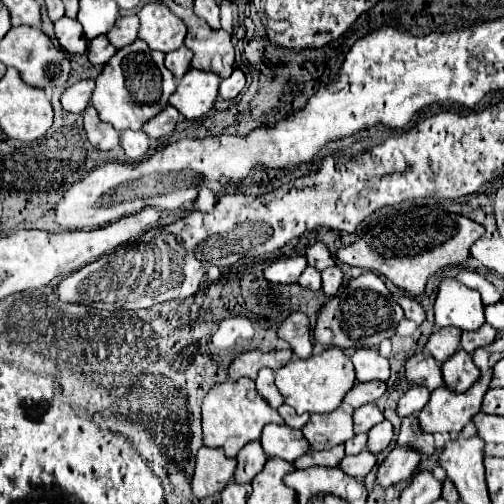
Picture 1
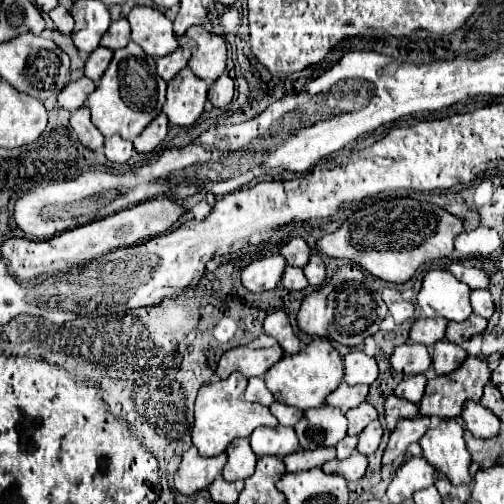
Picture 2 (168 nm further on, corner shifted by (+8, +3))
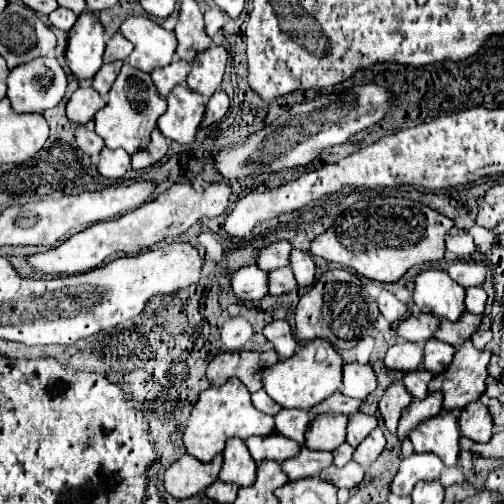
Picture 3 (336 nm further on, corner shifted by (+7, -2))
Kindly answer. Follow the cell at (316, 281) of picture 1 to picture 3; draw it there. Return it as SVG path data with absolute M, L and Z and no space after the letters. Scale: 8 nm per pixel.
M281 267L277 271L269 271L269 295L283 295L299 289L291 267Z

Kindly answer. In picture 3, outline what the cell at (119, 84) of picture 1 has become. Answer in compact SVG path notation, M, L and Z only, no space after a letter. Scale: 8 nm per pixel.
M123 61L121 73L107 95L107 105L95 113L95 131L103 137L109 149L125 149L127 153L133 153L149 143L149 135L157 127L157 119L165 113L165 109L167 101L157 93L151 75L131 67L129 61Z

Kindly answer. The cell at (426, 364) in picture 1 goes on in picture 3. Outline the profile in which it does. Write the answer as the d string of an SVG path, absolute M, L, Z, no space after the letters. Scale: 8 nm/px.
M395 343L393 347L389 347L387 355L385 355L385 365L387 369L395 369L395 371L417 371L421 367L423 361L423 347L417 343Z

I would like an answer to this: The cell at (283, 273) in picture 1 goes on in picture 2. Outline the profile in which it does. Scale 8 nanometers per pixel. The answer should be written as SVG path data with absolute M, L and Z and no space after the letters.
M280 254L252 260L250 266L244 266L242 272L240 272L242 284L250 292L274 290L280 284L284 268L286 268L286 260Z

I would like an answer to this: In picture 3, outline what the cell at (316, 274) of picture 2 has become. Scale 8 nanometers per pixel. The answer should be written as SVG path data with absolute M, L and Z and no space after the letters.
M293 249L291 269L293 269L295 279L301 287L311 287L315 283L315 263L307 251Z

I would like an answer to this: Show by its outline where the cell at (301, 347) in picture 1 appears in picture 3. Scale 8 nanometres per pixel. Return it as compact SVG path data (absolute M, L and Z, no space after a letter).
M273 321L273 323L269 323L265 327L263 335L275 345L275 351L281 355L281 359L293 355L295 349L297 349L297 341L295 341L287 321Z

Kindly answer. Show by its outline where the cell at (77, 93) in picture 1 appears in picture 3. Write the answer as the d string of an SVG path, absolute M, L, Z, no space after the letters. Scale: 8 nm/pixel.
M79 87L67 101L67 117L79 125L87 123L105 103L105 97L101 97L93 87Z

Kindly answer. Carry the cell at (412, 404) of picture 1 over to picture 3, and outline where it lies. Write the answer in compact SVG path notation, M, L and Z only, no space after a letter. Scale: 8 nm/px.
M417 369L417 371L411 371L411 373L405 373L403 377L403 385L405 389L415 397L415 399L423 399L427 397L427 383L431 381L431 373L425 371L425 369Z

